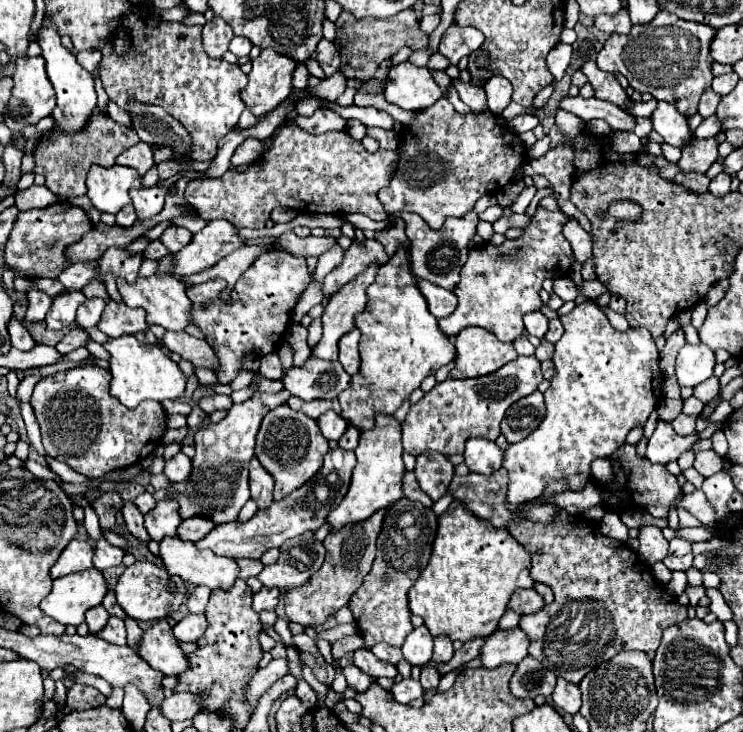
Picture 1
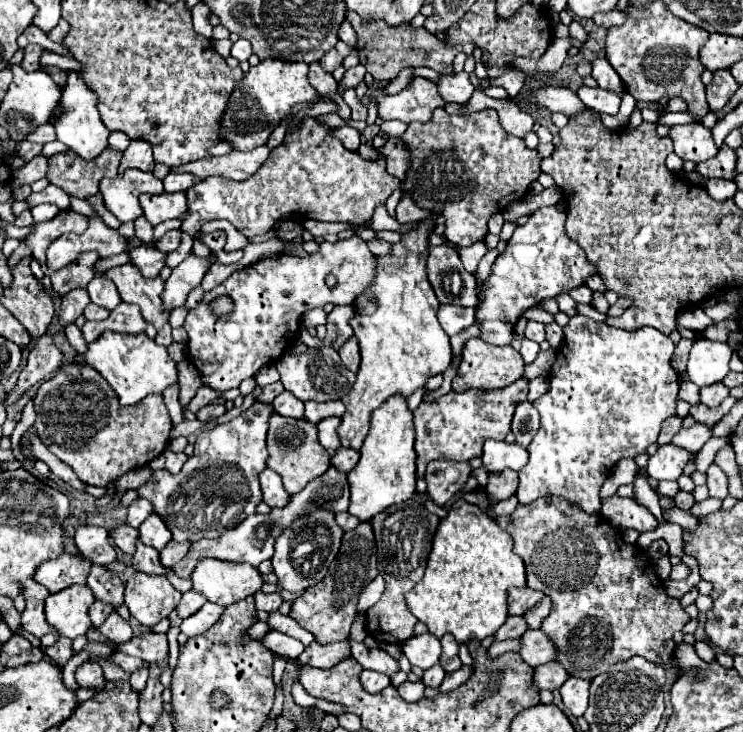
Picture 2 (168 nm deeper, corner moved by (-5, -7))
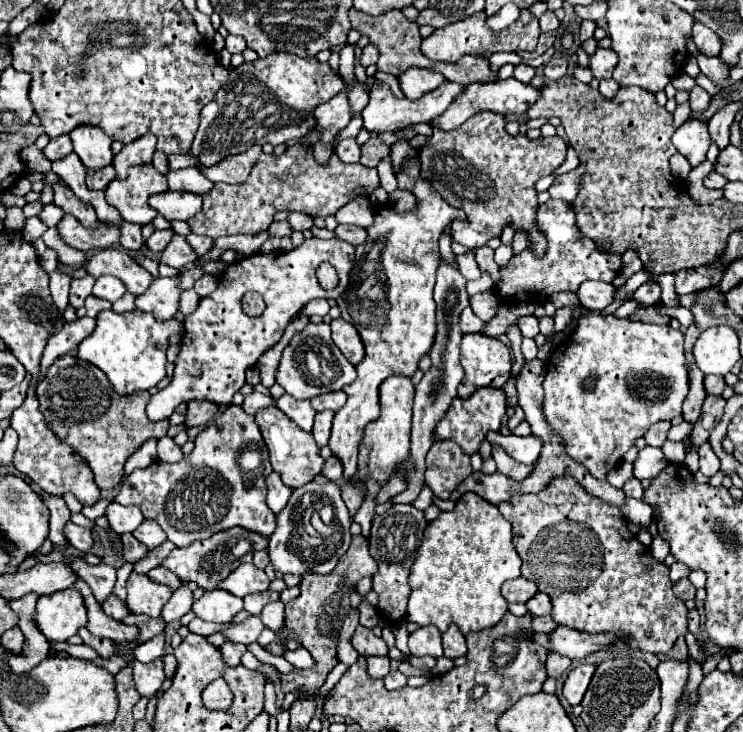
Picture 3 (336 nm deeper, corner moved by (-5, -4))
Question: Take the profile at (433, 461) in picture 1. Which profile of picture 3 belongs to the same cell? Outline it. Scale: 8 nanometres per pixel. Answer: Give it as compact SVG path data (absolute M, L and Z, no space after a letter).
M454 441L434 443L426 457L426 485L440 499L448 499L450 493L472 473L470 457Z

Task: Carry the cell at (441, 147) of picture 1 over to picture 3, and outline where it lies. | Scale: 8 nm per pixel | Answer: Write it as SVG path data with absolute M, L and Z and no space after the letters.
M480 111L458 129L434 129L434 135L428 137L418 157L422 163L422 177L434 185L444 201L462 209L468 217L466 221L452 223L450 233L456 243L478 249L492 237L500 237L502 229L510 225L514 231L526 233L530 249L540 259L546 253L546 239L534 223L538 211L536 181L544 175L552 175L564 163L566 149L568 145L560 135L540 135L538 139L528 139L524 133L510 135L504 115Z

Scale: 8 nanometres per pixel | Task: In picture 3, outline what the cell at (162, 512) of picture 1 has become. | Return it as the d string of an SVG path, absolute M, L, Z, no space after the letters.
M142 521L140 527L132 533L140 543L144 543L148 549L158 547L160 543L166 541L166 533L162 531L162 527L156 521Z

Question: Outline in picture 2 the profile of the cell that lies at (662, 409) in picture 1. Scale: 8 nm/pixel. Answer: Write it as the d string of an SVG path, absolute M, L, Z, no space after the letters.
M670 416L670 418L666 418L664 422L662 422L662 432L660 432L660 436L658 436L658 444L662 446L662 444L668 444L676 434L678 434L678 430L682 428L682 418L680 416Z

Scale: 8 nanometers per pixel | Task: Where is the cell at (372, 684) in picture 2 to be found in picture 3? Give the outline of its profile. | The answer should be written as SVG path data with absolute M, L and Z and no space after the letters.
M368 657L368 673L370 677L376 677L376 679L382 679L388 675L390 671L390 665L388 665L388 657Z

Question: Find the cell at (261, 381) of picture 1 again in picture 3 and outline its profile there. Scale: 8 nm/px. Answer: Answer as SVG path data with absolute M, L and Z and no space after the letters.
M282 395L278 401L276 401L278 409L284 411L300 429L304 431L312 431L312 423L314 423L314 415L316 411L312 409L310 401L298 401L290 395Z

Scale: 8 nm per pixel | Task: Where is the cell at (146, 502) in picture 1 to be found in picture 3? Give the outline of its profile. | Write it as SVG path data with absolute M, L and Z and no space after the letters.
M110 503L108 511L106 511L106 517L112 525L112 529L118 533L118 535L124 535L124 533L132 533L140 523L142 523L142 513L138 507L122 507L120 503Z

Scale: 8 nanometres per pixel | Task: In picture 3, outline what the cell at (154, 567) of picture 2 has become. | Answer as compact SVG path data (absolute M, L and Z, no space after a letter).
M156 567L156 569L148 571L148 577L150 577L154 583L162 583L162 585L166 585L172 593L174 593L176 589L180 589L180 587L182 587L182 581L180 581L174 573L166 571L164 567Z

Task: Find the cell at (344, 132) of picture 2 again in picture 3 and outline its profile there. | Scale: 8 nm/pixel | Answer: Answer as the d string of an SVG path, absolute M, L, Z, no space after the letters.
M344 139L338 149L336 155L344 161L344 163L358 163L360 161L360 145L356 143L356 139Z

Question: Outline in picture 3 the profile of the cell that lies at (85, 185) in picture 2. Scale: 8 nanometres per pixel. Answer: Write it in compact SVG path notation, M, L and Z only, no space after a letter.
M106 167L106 169L100 169L100 171L88 171L88 177L86 177L86 185L92 189L92 191L102 191L108 187L110 181L114 181L116 177L116 171L114 167Z

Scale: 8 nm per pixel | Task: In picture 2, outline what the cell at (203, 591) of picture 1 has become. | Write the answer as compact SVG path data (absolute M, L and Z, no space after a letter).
M188 590L188 592L182 594L182 600L180 600L176 610L178 610L180 618L188 618L190 614L198 612L204 604L206 604L206 598L202 598L202 594L198 594L194 590Z

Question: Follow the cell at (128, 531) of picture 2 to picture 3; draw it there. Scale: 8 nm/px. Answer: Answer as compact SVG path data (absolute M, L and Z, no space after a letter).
M132 533L122 535L122 543L124 543L122 557L124 557L128 563L136 563L136 561L140 561L142 557L146 557L146 553L148 553L148 547L142 545L142 543L138 543Z

